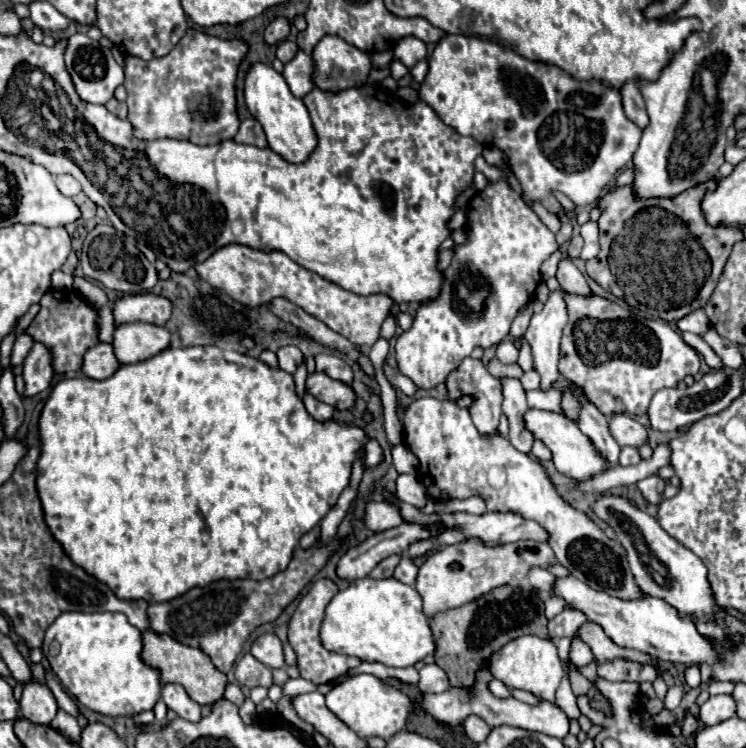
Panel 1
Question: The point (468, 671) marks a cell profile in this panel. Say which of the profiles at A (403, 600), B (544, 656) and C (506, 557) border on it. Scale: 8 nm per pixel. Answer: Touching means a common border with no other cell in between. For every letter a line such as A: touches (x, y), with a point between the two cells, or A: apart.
A: touches (432, 636)
B: touches (514, 640)
C: touches (459, 606)

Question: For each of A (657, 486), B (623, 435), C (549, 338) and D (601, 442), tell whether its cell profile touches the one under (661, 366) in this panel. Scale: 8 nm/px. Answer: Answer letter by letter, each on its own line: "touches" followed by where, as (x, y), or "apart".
A: apart
B: touches (622, 412)
C: touches (562, 334)
D: touches (596, 407)

